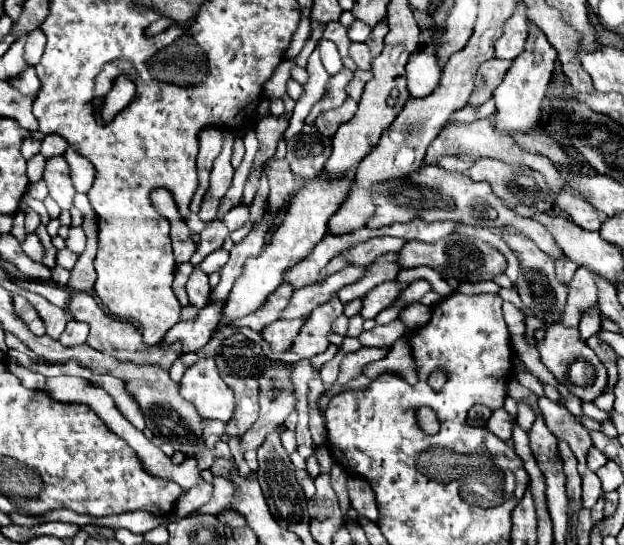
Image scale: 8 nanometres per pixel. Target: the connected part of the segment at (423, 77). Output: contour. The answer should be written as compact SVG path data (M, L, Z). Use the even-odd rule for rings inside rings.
M430 50L416 52L406 64L406 76L408 76L408 92L412 98L428 96L438 86L440 80L436 56Z

